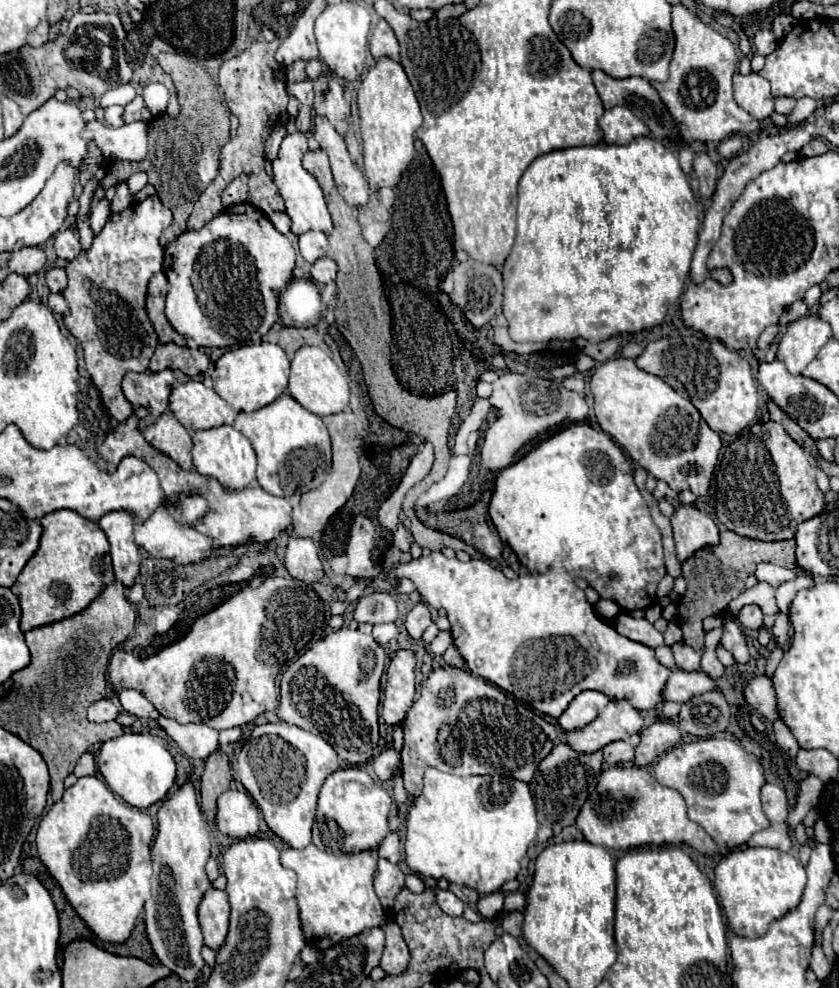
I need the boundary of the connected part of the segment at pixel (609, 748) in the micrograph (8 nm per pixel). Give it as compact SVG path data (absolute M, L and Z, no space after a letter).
M611 742L603 748L603 760L607 764L621 764L633 760L633 746L629 742Z

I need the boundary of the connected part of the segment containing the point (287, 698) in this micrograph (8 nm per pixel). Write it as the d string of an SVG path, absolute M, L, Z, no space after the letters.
M341 628L313 644L281 676L281 704L277 716L293 726L321 736L341 760L365 764L379 740L377 708L379 680L387 652L361 630Z

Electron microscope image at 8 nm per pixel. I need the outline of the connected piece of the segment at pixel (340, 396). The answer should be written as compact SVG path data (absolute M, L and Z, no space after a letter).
M303 346L295 352L291 360L291 376L289 376L289 394L309 412L317 416L339 414L349 406L349 382L347 376L335 366L335 362L315 346Z

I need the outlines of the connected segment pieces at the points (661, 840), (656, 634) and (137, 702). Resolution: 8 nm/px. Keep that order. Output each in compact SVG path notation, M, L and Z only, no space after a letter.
M639 766L607 768L597 782L597 798L587 800L577 816L577 828L591 844L607 850L629 850L639 846L661 844L689 844L703 854L725 854L727 848L719 848L711 836L695 822L687 818L687 806L679 792L657 784L657 780Z
M621 612L615 618L615 630L621 636L635 640L639 644L645 644L649 648L663 646L663 634L659 630L655 630L655 626L651 622L647 622L645 618L633 618L631 614Z
M121 692L119 700L121 700L123 709L137 718L153 718L155 720L159 716L159 712L155 710L155 706L141 692L131 692L127 696L127 700L125 700L125 692Z

